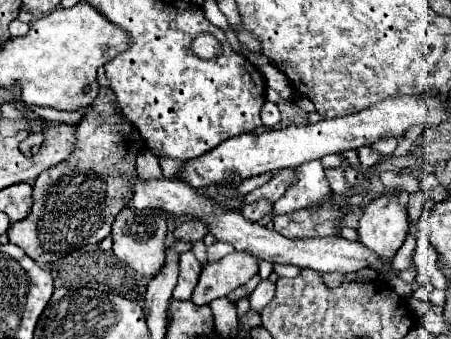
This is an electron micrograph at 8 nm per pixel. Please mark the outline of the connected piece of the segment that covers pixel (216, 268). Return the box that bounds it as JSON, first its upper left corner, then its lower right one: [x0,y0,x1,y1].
[192,251,258,305]

